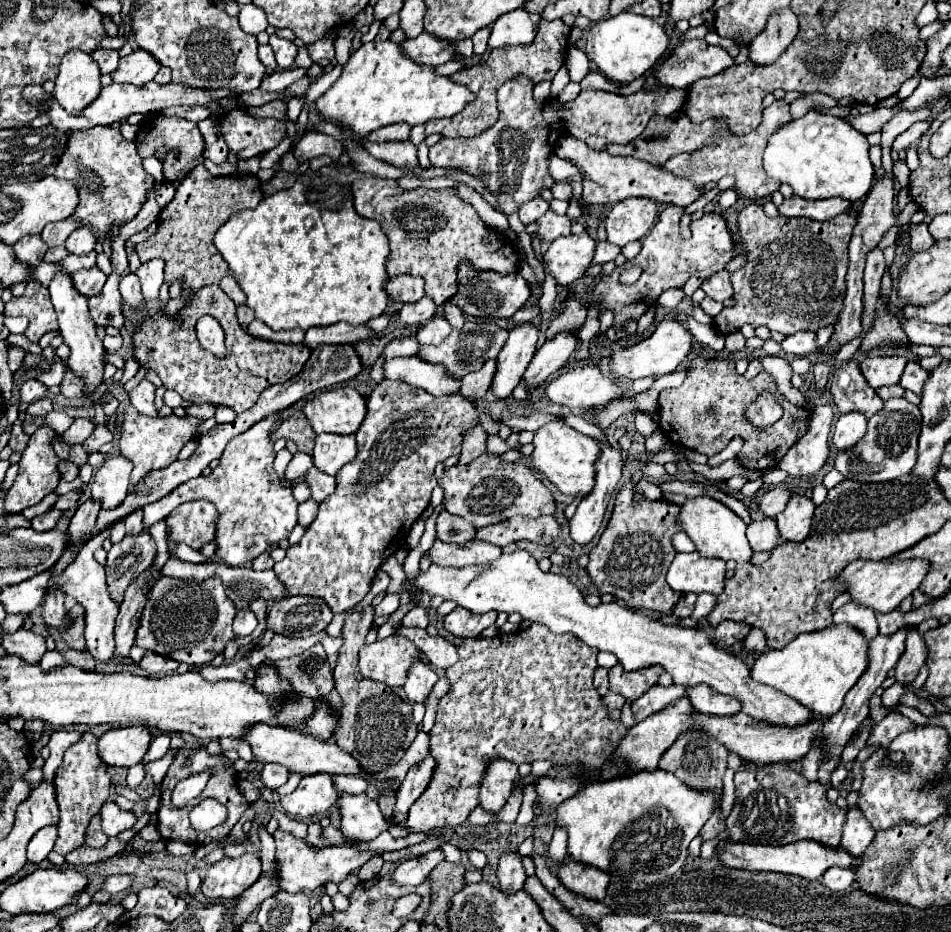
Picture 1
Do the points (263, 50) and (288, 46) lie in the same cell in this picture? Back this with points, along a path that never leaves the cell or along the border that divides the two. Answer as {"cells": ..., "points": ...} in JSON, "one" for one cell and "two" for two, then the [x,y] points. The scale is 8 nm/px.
{"cells":"two","points":[[268,45],[270,45],[270,47],[272,47],[272,49],[274,50],[279,70]]}

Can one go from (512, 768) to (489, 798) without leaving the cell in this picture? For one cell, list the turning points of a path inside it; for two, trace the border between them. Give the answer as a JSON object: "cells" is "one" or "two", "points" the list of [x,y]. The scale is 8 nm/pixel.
{"cells":"one","points":[[491,785],[497,796]]}

